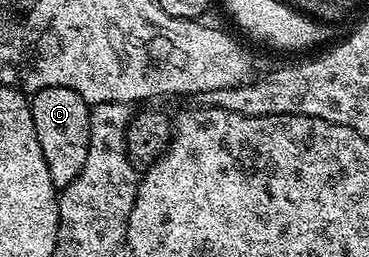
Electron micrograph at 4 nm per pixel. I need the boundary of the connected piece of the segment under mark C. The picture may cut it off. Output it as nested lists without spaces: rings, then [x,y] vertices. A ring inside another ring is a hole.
[[[42,88],[30,98],[34,116],[34,132],[38,132],[38,144],[42,144],[42,156],[46,156],[46,168],[50,168],[50,180],[63,188],[69,186],[82,172],[88,151],[88,115],[90,103],[82,100],[78,92],[70,88]]]

